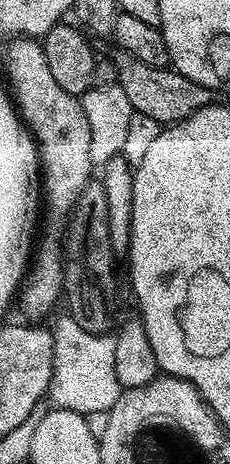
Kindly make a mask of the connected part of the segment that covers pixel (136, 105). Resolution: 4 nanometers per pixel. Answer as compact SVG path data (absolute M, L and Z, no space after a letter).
M116 48L110 54L110 59L117 69L117 83L126 92L133 111L142 116L150 116L150 120L158 120L161 124L181 122L189 118L203 106L213 105L214 91L205 86L194 84L194 80L186 80L178 71L145 64L138 56L130 56L130 52Z

